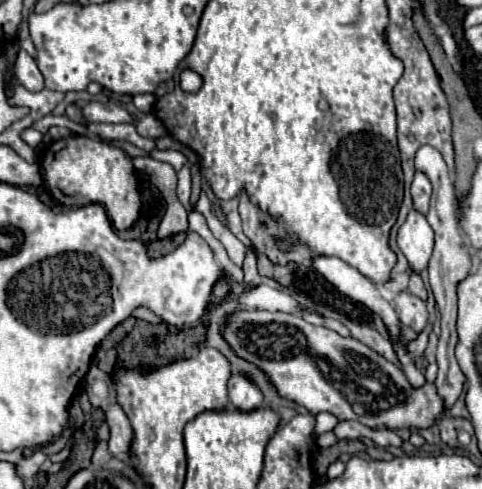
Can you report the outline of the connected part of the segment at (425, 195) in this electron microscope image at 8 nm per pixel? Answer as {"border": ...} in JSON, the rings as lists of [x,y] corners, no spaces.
{"border":[[[416,172],[416,178],[412,182],[412,200],[414,200],[414,208],[422,214],[428,212],[428,206],[430,206],[430,194],[432,194],[432,184],[430,180],[422,174],[422,172]]]}

